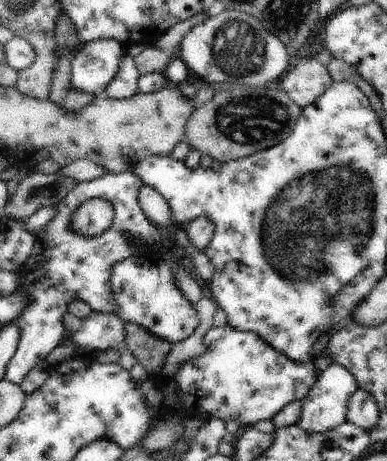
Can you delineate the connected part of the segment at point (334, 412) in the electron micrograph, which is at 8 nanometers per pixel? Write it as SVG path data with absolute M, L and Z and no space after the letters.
M329 365L315 381L315 385L307 391L305 399L301 401L301 413L299 413L299 419L297 419L297 427L303 429L305 433L309 435L319 435L319 433L327 433L327 431L333 431L335 427L339 427L341 423L347 421L345 413L347 413L347 403L349 403L349 397L357 391L357 381L355 381L355 375L351 375L345 367L341 365Z

